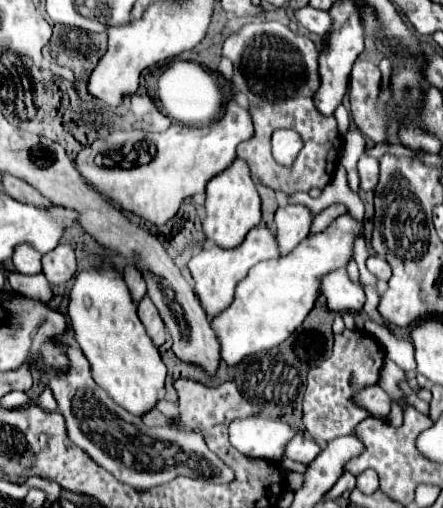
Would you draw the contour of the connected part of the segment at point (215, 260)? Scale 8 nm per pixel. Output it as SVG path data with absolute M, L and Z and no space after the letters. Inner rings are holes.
M253 228L247 238L243 240L241 246L237 246L235 250L223 250L219 246L205 246L201 248L191 260L189 260L189 270L191 270L191 276L193 276L193 290L203 306L203 310L207 312L209 318L221 314L231 302L233 302L233 294L235 294L235 286L247 276L249 268L255 266L257 262L263 262L263 260L271 260L271 258L277 258L279 252L277 252L277 242L275 242L275 236L269 228Z

